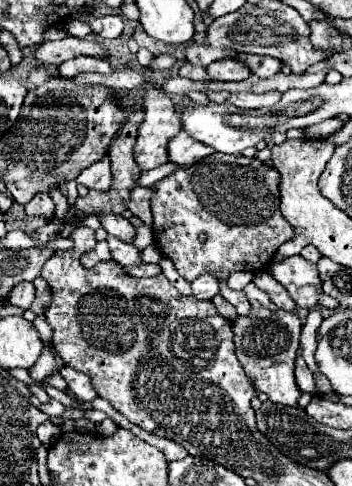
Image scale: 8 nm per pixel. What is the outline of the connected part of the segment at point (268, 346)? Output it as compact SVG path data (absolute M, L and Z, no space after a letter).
M249 282L243 288L245 296L251 302L251 312L247 316L237 316L233 320L233 342L235 352L245 368L247 376L255 380L255 386L259 392L265 392L271 402L283 404L283 406L299 406L301 390L297 388L293 368L295 368L295 356L299 348L299 332L301 332L301 320L293 312L279 310L265 292L261 292L253 282Z

